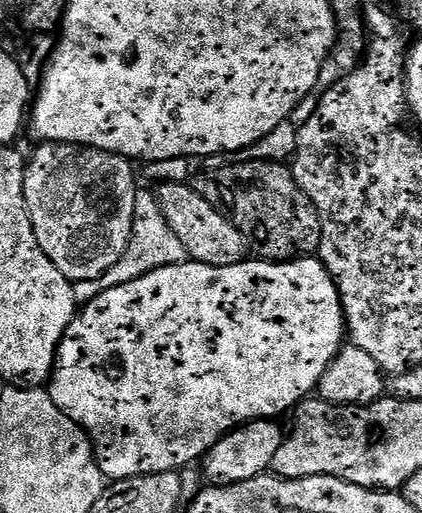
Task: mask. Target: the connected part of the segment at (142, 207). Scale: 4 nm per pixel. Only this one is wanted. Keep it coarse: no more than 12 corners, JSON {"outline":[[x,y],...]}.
{"outline":[[136,190],[117,265],[74,284],[79,305],[153,269],[185,263],[154,190]]}

